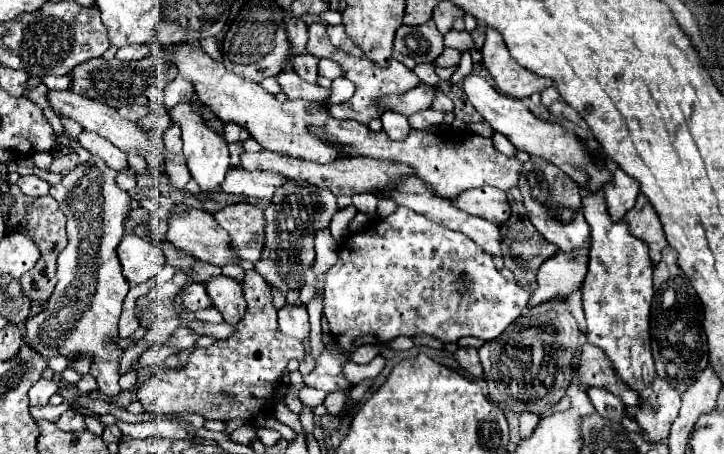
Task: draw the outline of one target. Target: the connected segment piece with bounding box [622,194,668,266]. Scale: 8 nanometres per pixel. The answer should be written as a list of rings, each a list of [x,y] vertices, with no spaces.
[[[638,194],[634,208],[628,210],[622,220],[630,226],[630,232],[638,240],[648,244],[650,260],[656,266],[660,262],[660,252],[662,252],[662,248],[668,246],[668,242],[666,242],[666,236],[662,232],[662,224],[658,220],[658,214],[652,208],[652,204],[648,202],[648,198],[644,194]]]

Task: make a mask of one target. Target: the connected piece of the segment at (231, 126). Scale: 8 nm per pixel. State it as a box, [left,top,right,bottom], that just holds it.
[224,122,250,142]

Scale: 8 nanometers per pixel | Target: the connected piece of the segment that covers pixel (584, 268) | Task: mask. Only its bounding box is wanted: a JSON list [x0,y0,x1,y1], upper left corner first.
[528,248,588,306]

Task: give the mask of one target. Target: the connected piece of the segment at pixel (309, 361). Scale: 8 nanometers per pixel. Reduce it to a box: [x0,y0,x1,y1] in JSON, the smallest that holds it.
[298,337,316,374]

